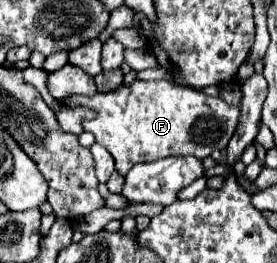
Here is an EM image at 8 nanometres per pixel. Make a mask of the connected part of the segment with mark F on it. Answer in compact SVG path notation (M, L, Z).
M134 81L132 85L122 85L110 93L96 93L92 97L68 99L68 105L86 105L92 107L98 115L92 121L84 121L84 131L94 133L96 143L100 143L116 161L116 171L126 175L132 165L164 159L170 155L192 155L198 159L208 157L212 151L224 151L232 135L236 133L240 111L236 105L228 105L220 97L210 97L202 91L180 87L172 81Z

